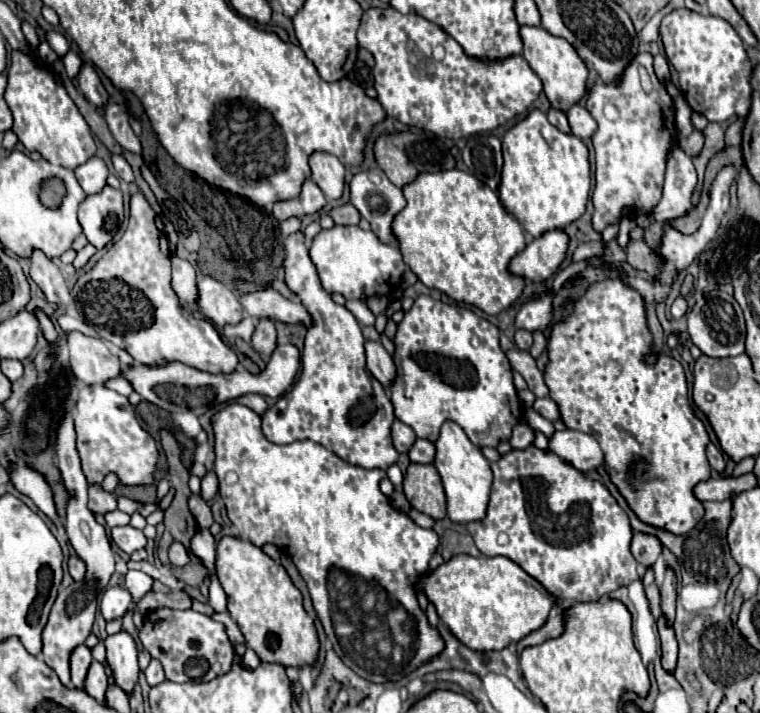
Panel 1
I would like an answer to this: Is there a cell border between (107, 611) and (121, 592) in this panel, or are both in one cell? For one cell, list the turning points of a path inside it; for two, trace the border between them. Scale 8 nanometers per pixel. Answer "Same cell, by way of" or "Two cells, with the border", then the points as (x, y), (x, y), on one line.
Same cell, by way of (113, 601)

